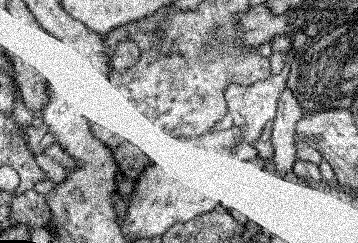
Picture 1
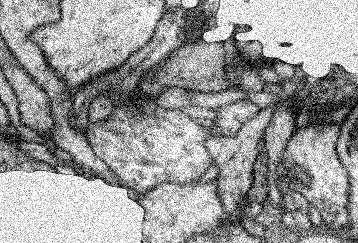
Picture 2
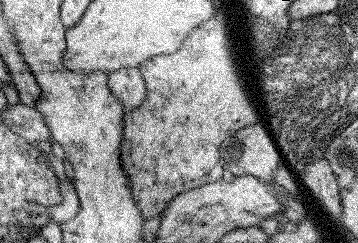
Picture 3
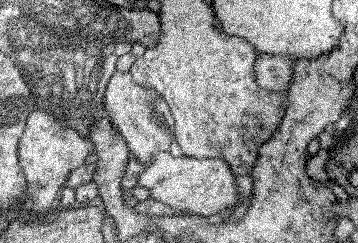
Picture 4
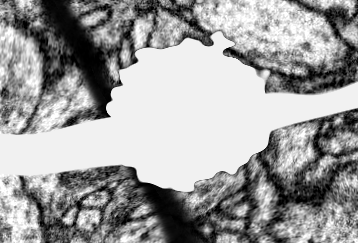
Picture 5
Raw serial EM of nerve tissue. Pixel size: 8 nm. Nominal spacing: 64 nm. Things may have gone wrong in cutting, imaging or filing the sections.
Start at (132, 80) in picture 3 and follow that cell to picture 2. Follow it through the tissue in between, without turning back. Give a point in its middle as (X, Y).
(101, 109)

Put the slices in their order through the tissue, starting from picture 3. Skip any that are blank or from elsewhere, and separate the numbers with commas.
3, 4, 1, 2, 5

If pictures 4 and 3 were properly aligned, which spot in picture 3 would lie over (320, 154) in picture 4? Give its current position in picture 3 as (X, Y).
(66, 184)

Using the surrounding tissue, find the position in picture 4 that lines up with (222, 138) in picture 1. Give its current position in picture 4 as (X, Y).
(178, 165)

